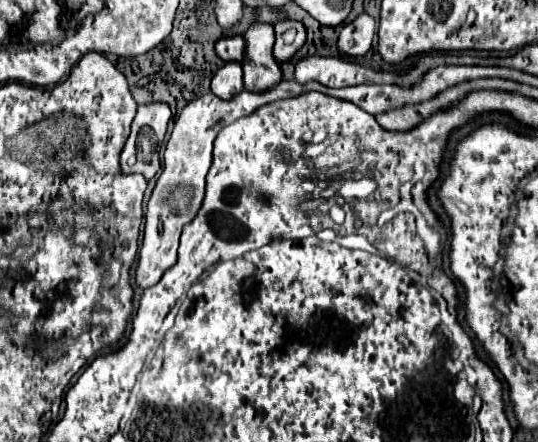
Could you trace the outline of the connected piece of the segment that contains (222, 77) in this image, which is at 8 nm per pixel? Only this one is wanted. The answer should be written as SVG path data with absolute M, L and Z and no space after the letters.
M227 63L225 67L221 67L211 81L211 91L219 99L231 99L239 91L243 91L243 69L241 69L241 65L239 63Z

